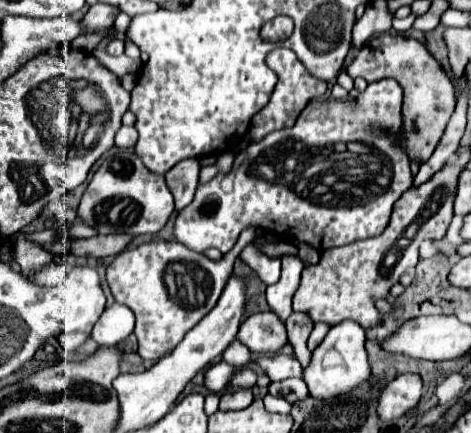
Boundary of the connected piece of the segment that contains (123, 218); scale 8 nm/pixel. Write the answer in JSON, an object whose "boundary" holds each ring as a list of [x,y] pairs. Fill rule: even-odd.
{"boundary":[[[120,151],[114,157],[104,159],[94,173],[86,193],[82,195],[78,215],[88,225],[96,227],[100,235],[128,233],[128,235],[154,235],[158,233],[174,211],[174,197],[166,187],[166,179],[160,173],[150,171],[134,151]]]}

